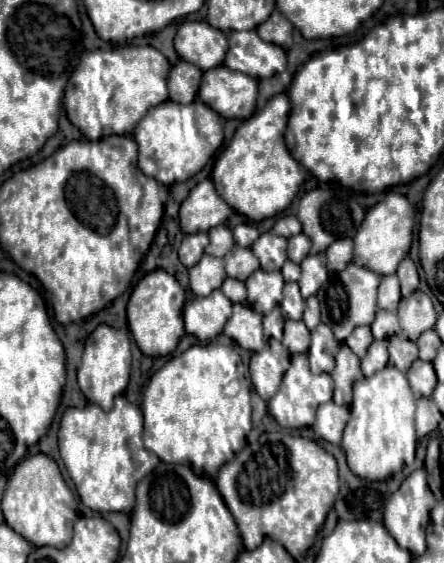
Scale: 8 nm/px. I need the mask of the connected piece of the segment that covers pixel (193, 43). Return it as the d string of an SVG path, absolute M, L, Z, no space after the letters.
M185 21L175 35L175 49L183 61L195 63L201 71L223 65L227 37L205 21Z

